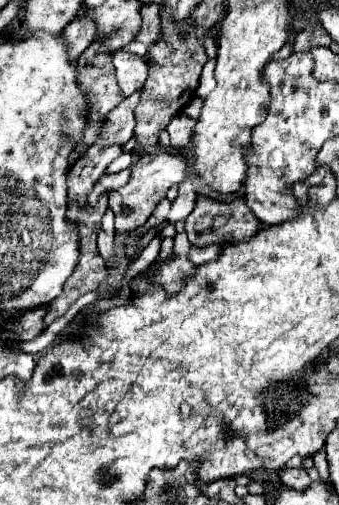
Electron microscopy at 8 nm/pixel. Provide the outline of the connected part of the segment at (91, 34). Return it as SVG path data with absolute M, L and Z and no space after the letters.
M81 16L65 26L63 36L69 42L69 58L77 60L79 54L97 38L97 24L93 20L87 20L87 16Z

